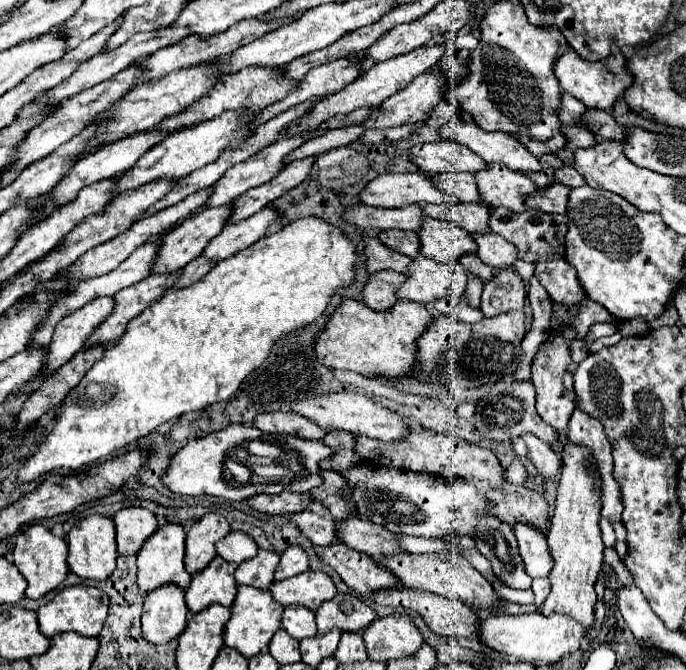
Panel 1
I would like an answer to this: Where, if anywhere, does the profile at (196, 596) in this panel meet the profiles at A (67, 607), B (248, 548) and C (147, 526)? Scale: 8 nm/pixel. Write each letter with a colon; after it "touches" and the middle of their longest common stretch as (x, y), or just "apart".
A: apart
B: touches (227, 560)
C: apart

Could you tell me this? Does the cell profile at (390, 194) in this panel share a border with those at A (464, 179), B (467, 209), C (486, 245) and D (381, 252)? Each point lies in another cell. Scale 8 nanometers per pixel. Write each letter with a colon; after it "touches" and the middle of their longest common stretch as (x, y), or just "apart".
A: touches (439, 188)
B: touches (435, 203)
C: apart
D: apart

